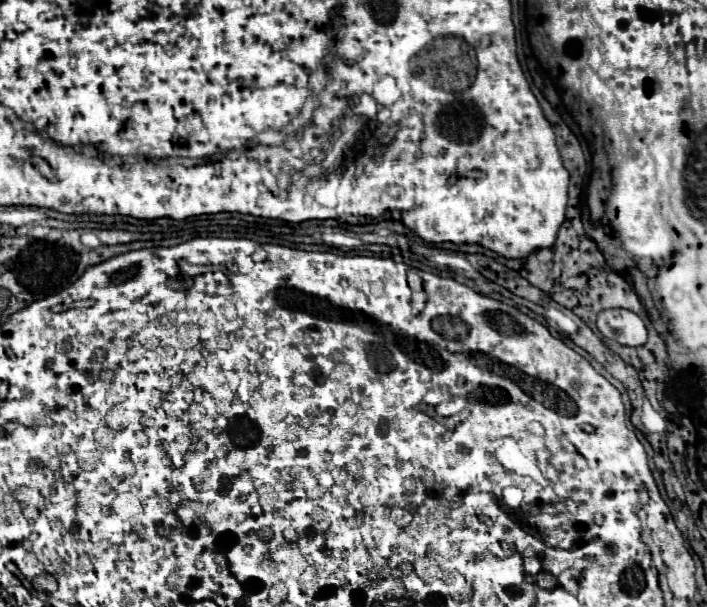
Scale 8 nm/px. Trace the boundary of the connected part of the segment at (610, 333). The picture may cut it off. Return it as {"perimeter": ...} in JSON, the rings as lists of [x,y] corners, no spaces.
{"perimeter":[[[622,308],[600,312],[596,326],[604,338],[610,338],[624,346],[642,346],[646,342],[646,326],[642,318]]]}

